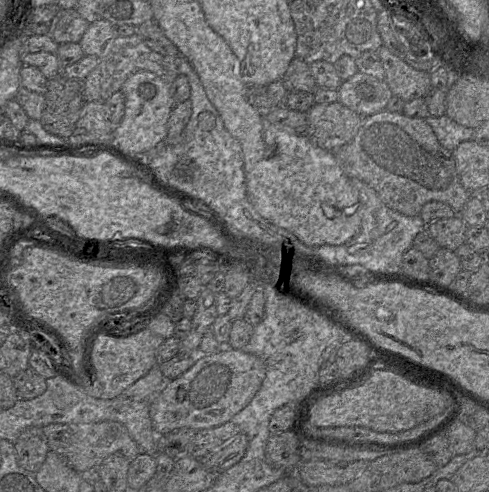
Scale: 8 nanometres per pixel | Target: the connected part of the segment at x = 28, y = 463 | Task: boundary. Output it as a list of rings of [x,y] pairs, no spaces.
[[[43,427],[26,428],[13,444],[19,466],[31,473],[40,469],[50,451]]]

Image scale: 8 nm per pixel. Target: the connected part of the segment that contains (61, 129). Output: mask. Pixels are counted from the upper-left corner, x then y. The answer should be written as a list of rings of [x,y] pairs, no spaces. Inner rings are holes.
[[[62,73],[48,79],[47,91],[44,94],[45,105],[40,122],[43,128],[50,134],[63,139],[68,139],[82,114],[86,104],[84,80],[67,78]]]

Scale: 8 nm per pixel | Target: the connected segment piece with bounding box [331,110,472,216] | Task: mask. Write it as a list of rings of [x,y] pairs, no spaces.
[[[383,110],[365,117],[362,126],[354,139],[331,151],[349,178],[357,178],[371,186],[380,199],[391,209],[406,216],[416,216],[422,207],[430,201],[440,201],[453,208],[459,214],[472,193],[462,185],[453,157],[453,151],[443,147],[431,126],[423,118],[411,118],[402,112]]]

